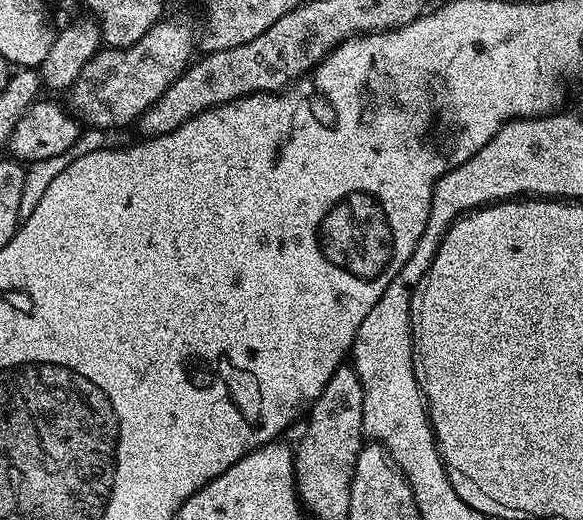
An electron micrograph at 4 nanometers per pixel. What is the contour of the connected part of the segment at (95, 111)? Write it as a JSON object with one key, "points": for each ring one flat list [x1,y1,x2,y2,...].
{"points":[[164,17,151,26,149,33,145,33,141,41,125,48,100,49,81,69,79,76,69,88,70,110,75,118,82,121,87,127,97,127,104,133,110,132,110,127,123,127,126,123,134,124,148,107,153,106,163,96,165,89,169,89,169,85,173,85,173,81,187,70,193,59,191,50,194,47,197,47,197,35,196,32,195,35,191,32,190,25,183,19]]}

